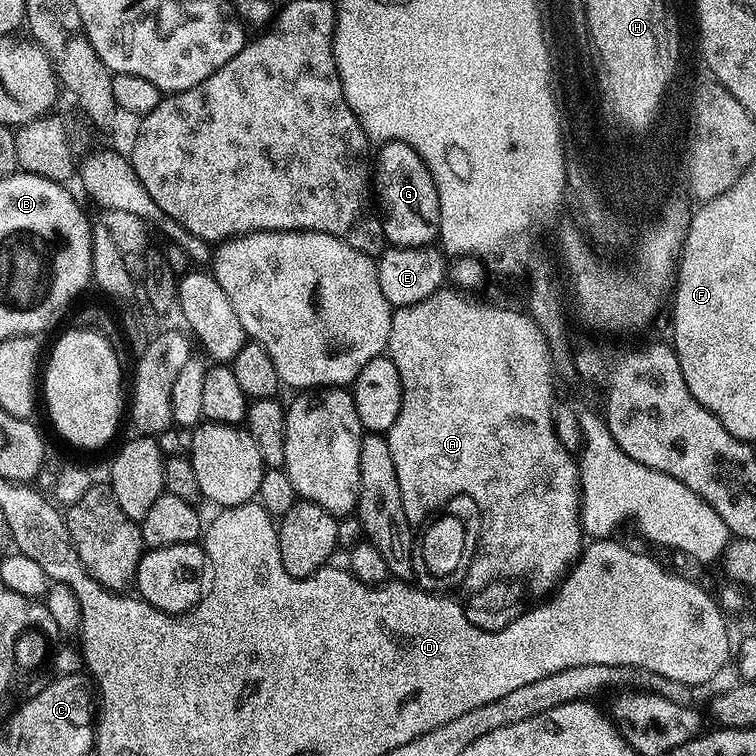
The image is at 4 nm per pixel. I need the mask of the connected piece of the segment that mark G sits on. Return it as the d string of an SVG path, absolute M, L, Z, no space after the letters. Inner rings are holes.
M385 140L374 152L374 196L384 222L384 238L398 248L422 248L440 235L440 207L434 178L406 142Z

